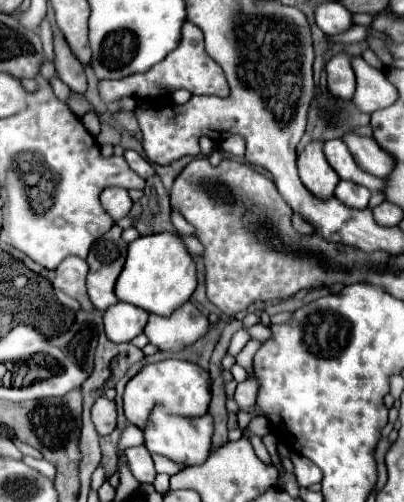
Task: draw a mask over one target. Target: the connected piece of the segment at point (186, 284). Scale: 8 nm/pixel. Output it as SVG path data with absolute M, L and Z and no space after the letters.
M161 232L137 238L129 244L125 268L121 270L115 284L115 296L117 300L139 306L151 314L169 316L189 300L195 286L197 286L195 264L187 248L183 246L181 238L169 232Z

